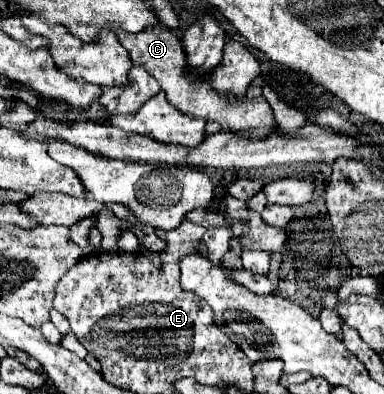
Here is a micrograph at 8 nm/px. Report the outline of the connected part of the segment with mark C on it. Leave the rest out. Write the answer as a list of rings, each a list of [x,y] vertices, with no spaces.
[[[159,23],[157,27],[149,27],[143,33],[137,35],[127,35],[123,37],[123,33],[119,33],[121,37],[121,45],[129,51],[133,65],[145,67],[145,71],[149,71],[149,75],[153,75],[161,89],[167,95],[167,101],[173,103],[181,113],[197,117],[197,119],[205,119],[205,121],[217,121],[221,125],[225,125],[225,119],[241,119],[241,121],[251,121],[251,127],[247,129],[237,129],[233,133],[237,135],[267,135],[271,131],[279,131],[275,125],[275,117],[273,111],[267,103],[265,97],[259,99],[243,99],[243,101],[225,101],[221,95],[217,95],[207,81],[195,85],[189,83],[185,77],[185,51],[183,45],[179,41],[179,37],[175,37],[163,23]]]

